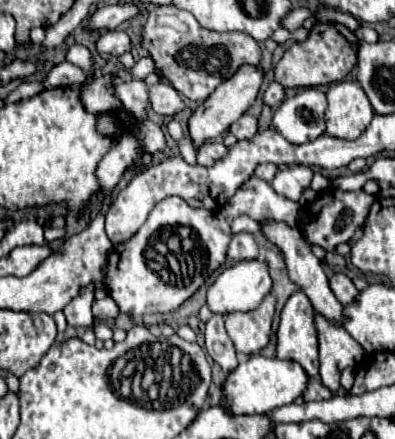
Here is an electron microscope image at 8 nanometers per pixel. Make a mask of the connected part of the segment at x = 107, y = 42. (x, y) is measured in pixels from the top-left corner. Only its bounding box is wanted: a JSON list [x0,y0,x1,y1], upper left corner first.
[97,30,131,56]

